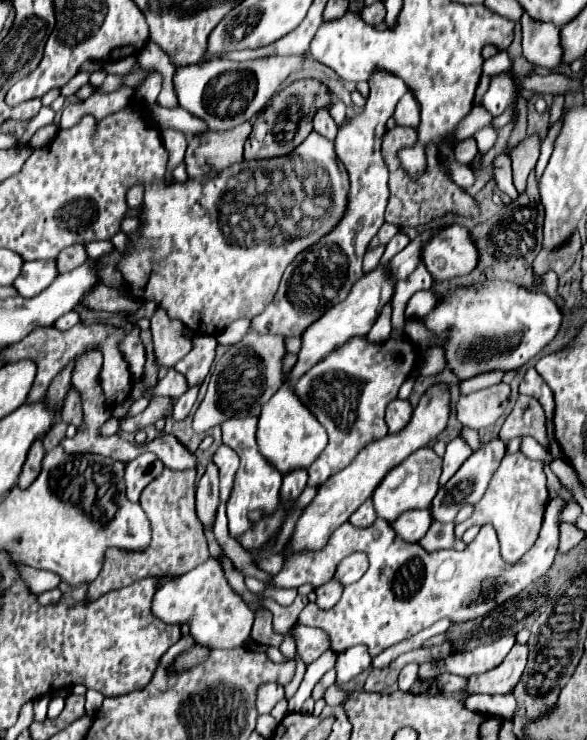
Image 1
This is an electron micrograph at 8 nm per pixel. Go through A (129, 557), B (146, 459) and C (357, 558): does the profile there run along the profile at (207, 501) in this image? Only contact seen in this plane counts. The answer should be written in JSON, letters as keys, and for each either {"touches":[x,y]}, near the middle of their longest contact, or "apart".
{"A":{"touches":[195,505]},"B":"apart","C":"apart"}

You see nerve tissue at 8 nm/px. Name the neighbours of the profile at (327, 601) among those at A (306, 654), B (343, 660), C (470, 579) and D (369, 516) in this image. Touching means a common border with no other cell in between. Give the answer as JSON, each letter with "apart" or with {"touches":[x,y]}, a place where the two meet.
{"A":"apart","B":"apart","C":{"touches":[331,606]},"D":"apart"}

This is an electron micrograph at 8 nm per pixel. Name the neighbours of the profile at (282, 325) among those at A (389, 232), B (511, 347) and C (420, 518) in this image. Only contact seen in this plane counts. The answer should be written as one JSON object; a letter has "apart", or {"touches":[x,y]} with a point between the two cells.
{"A":{"touches":[374,235]},"B":"apart","C":"apart"}

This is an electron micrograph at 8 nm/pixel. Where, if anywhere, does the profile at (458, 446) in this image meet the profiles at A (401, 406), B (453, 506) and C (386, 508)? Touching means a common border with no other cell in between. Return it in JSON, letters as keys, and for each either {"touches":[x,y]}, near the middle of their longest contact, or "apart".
{"A":"apart","B":{"touches":[456,471]},"C":{"touches":[441,471]}}

